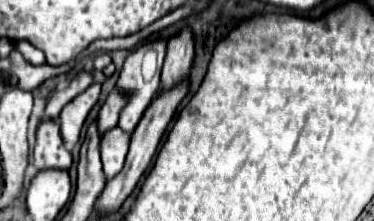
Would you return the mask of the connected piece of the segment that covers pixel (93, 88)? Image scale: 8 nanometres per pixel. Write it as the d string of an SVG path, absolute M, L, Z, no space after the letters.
M91 84L89 90L79 94L79 98L73 98L73 102L69 102L69 106L65 106L65 110L61 112L59 128L67 150L73 150L73 146L79 142L79 134L87 120L87 114L99 100L99 90L101 84Z

